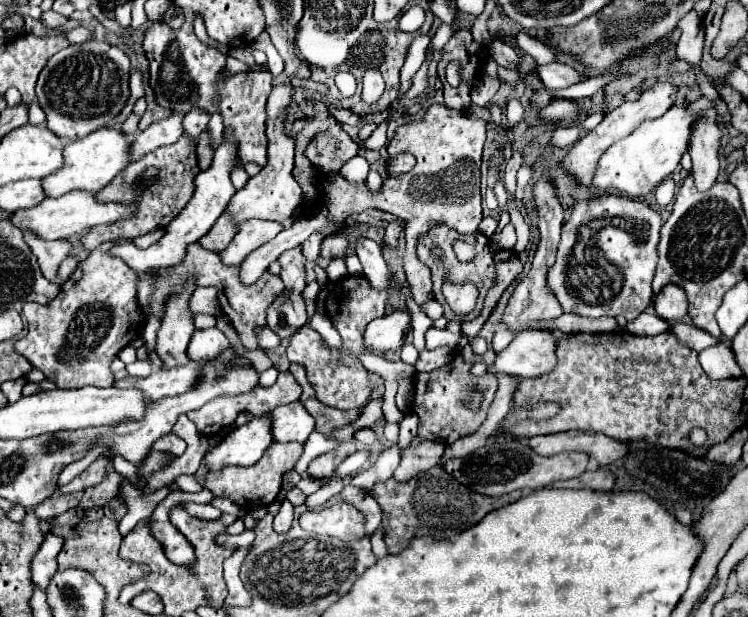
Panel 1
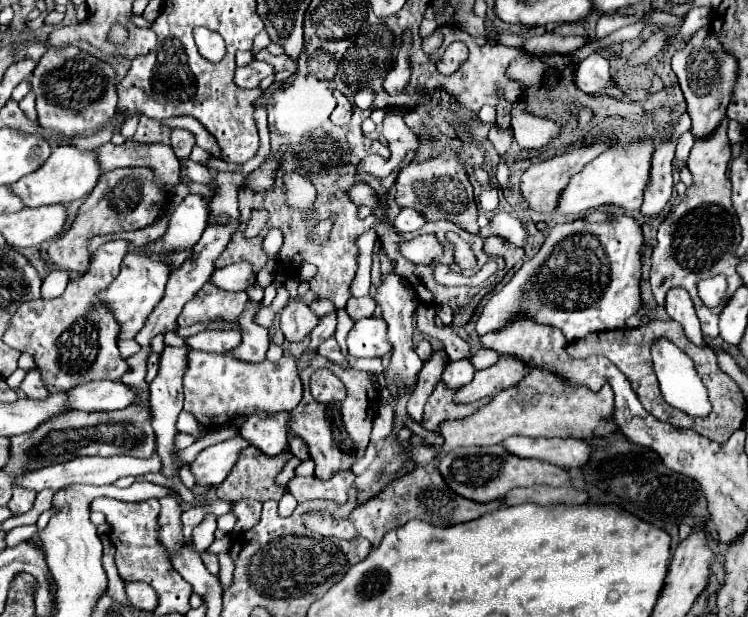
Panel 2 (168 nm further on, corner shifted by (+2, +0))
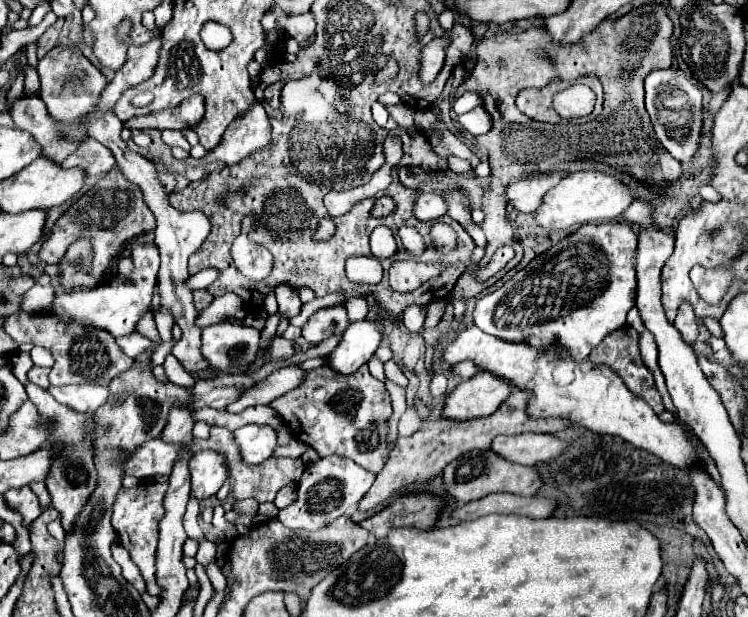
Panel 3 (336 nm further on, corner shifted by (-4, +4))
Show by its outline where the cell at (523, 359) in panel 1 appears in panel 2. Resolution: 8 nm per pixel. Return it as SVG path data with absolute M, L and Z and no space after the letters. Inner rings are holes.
M500 356L498 362L492 364L490 368L474 372L472 382L468 382L456 392L456 402L468 404L494 396L500 390L516 386L524 378L524 374L526 374L524 362L512 356Z

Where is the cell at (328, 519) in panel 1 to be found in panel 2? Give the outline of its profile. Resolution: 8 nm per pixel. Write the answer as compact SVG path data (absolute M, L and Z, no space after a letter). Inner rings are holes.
M428 464L428 466L418 466L412 472L404 474L402 478L394 480L392 484L388 484L376 498L372 498L366 504L356 506L346 520L330 520L330 518L322 518L318 514L306 514L304 522L310 530L314 530L322 536L336 536L336 538L344 538L344 540L362 536L362 538L370 540L370 544L376 548L388 530L404 526L408 520L418 518L418 520L430 522L434 526L452 526L452 524L476 520L488 512L498 510L500 506L502 506L500 500L494 500L488 504L478 504L478 502L458 496L444 484L438 468L434 464Z

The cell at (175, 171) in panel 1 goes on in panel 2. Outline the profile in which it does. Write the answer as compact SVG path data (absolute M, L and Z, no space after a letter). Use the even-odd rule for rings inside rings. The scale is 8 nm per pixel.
M116 168L104 172L98 178L98 184L88 194L84 204L78 210L76 220L72 222L70 230L56 238L48 246L48 258L62 270L74 270L76 274L84 274L88 248L86 240L90 236L100 234L116 234L128 230L140 230L152 224L166 208L166 190L154 182L154 174L148 168Z

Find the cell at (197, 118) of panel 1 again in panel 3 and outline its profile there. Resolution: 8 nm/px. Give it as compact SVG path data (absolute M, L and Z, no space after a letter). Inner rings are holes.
M164 130L164 132L162 132L162 140L164 140L168 146L180 146L180 148L184 148L184 150L190 150L190 144L188 144L188 140L184 138L182 132Z

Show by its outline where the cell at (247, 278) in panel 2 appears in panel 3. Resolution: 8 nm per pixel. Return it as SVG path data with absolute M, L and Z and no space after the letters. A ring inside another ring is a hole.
M206 268L206 270L200 270L198 274L194 274L194 276L188 280L188 286L190 286L190 290L208 288L218 276L220 276L220 270L216 270L216 268Z

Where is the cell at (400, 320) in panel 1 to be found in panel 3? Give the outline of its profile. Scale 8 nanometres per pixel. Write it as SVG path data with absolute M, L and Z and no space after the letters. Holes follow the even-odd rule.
M378 320L352 322L340 338L340 344L330 354L328 364L340 374L352 374L366 364L384 338L384 324Z

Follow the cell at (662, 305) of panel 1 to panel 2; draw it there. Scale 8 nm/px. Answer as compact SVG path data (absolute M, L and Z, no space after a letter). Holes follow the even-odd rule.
M672 288L666 296L666 304L664 304L668 316L674 322L680 322L684 328L684 334L694 342L694 344L704 344L704 336L700 332L700 322L698 316L694 312L694 304L688 296L688 292L684 292L682 288Z

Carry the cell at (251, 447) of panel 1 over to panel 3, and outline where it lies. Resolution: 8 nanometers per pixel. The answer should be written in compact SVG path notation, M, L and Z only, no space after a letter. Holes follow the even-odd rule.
M200 450L190 458L190 478L192 478L192 496L204 500L214 496L222 484L228 480L226 456L216 450Z

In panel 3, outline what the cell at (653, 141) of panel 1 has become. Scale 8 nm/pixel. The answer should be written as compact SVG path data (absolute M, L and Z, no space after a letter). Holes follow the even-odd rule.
M580 170L566 176L558 186L546 192L542 206L536 212L536 222L546 230L566 230L574 224L588 224L618 218L634 202L630 186L618 182L612 174L600 170Z

